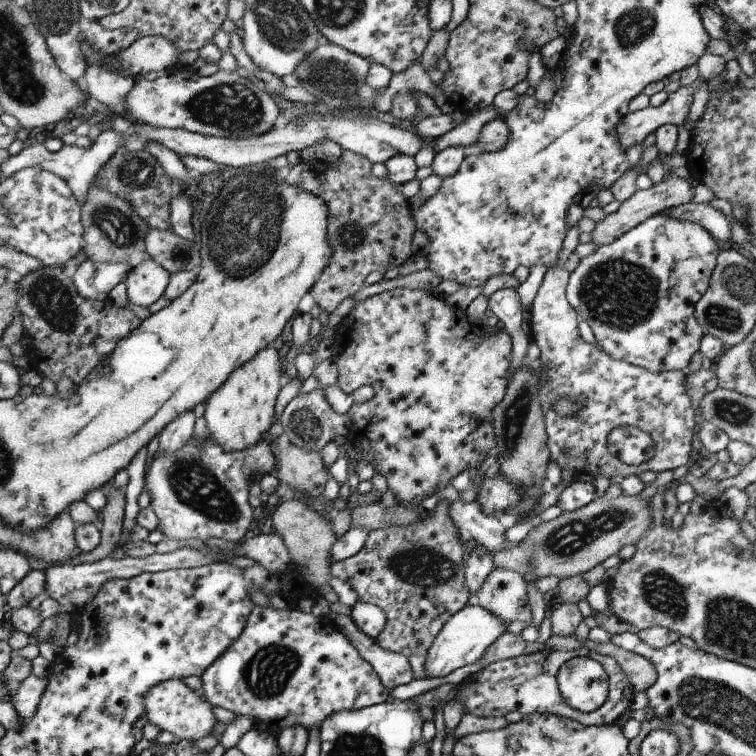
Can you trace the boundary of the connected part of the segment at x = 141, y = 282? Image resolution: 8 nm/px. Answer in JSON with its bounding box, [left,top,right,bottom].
[123,259,171,308]

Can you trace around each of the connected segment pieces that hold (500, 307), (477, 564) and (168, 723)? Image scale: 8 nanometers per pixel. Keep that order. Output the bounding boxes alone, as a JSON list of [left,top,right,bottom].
[[487,289,530,380],[465,543,494,604],[144,679,216,740]]

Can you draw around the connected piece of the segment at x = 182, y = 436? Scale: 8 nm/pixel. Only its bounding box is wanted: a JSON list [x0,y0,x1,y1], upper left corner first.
[158,410,196,453]

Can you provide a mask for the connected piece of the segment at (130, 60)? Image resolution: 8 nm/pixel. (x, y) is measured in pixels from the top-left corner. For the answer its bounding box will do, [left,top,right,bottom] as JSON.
[118,36,180,78]

